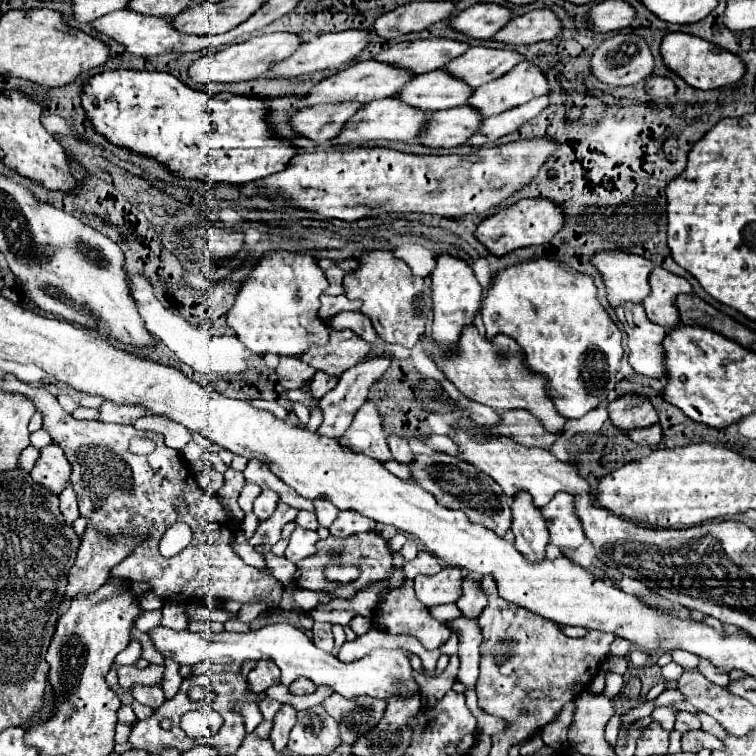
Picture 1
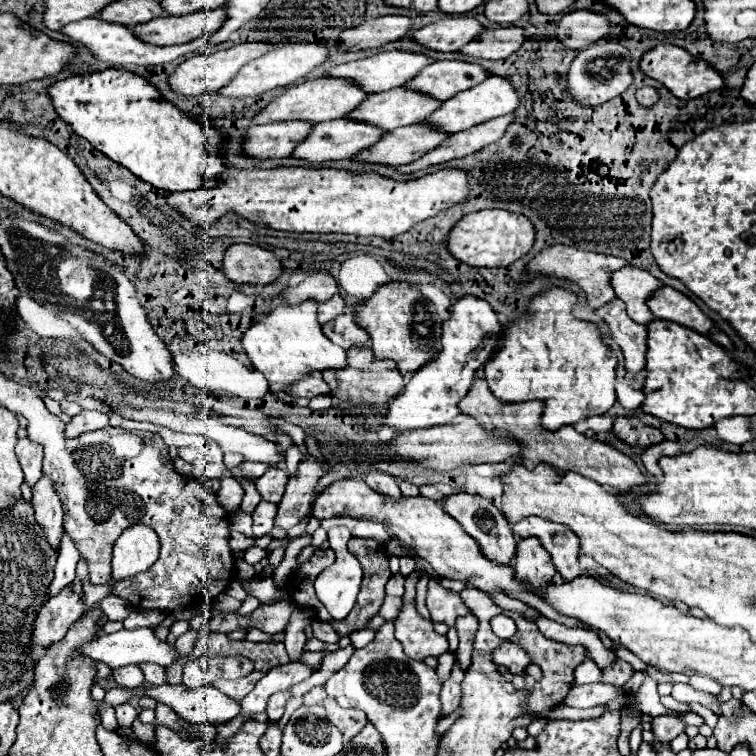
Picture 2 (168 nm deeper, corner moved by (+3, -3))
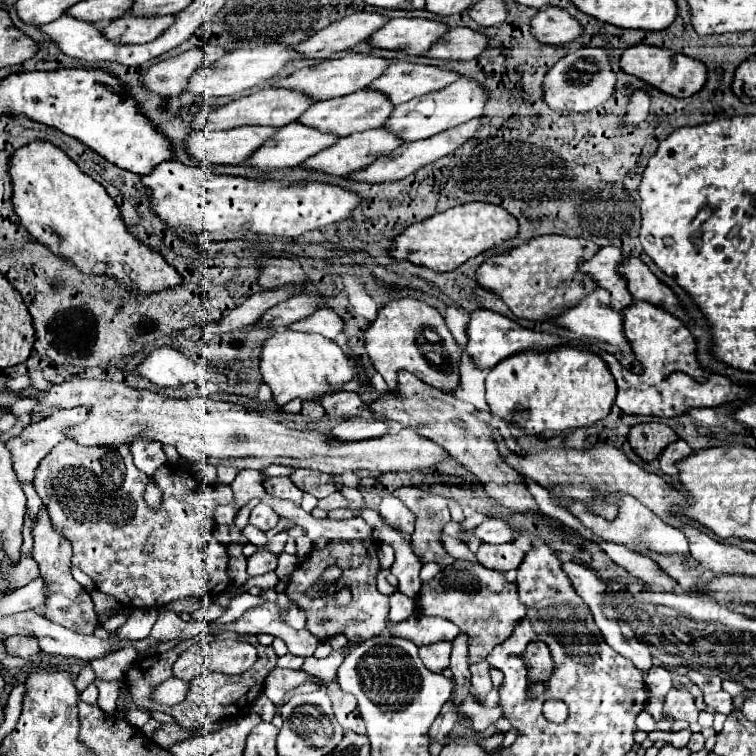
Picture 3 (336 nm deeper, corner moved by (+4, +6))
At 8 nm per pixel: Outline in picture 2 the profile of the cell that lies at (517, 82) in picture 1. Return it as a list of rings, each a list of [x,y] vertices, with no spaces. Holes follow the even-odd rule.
[[[487,76],[487,80],[483,80],[481,84],[469,88],[469,90],[463,90],[463,92],[455,94],[453,98],[449,98],[447,102],[443,102],[421,124],[437,128],[439,132],[445,132],[445,134],[455,134],[459,130],[467,130],[467,128],[471,128],[475,124],[481,124],[481,122],[487,122],[491,118],[503,116],[507,112],[513,112],[517,108],[517,104],[519,104],[517,92],[513,90],[513,86],[511,86],[511,82],[507,78]]]

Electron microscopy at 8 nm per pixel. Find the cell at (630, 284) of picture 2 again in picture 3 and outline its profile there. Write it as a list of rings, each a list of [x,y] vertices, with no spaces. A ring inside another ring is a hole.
[[[602,247],[582,267],[590,277],[596,279],[598,287],[608,289],[612,293],[612,307],[616,311],[624,311],[626,307],[630,307],[630,303],[634,303],[634,297],[628,291],[626,279],[622,275],[618,275],[618,271],[616,271],[624,259],[626,259],[626,255],[618,247]]]

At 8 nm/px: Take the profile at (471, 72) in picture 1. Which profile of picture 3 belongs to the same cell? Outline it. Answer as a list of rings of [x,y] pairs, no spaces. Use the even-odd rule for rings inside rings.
[[[396,61],[382,73],[382,79],[376,79],[370,89],[382,91],[392,99],[394,105],[410,101],[414,97],[440,91],[446,85],[454,83],[462,75],[450,69],[440,69],[436,65],[420,65],[420,63],[406,63]]]

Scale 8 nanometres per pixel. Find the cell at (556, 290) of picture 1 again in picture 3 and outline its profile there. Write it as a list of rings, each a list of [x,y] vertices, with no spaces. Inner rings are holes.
[[[560,345],[544,351],[520,351],[498,365],[486,377],[486,401],[490,411],[506,421],[516,421],[528,433],[566,431],[568,427],[588,427],[610,413],[616,399],[614,377],[594,351]]]

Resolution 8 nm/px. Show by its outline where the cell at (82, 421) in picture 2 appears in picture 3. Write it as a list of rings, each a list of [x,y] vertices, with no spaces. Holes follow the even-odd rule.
[[[72,407],[50,415],[38,423],[32,423],[22,435],[8,441],[8,449],[14,459],[14,471],[20,483],[32,481],[34,471],[42,457],[60,441],[66,439],[66,431],[70,425],[78,425],[86,421],[90,415],[90,407]]]

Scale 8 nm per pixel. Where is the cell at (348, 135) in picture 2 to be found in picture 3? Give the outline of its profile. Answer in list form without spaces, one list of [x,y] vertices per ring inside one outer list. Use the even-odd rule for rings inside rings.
[[[294,121],[282,127],[274,135],[274,139],[270,139],[270,143],[264,143],[264,147],[260,147],[246,163],[258,167],[260,171],[294,167],[304,163],[310,155],[332,147],[332,143],[336,143],[338,139],[338,135]]]

